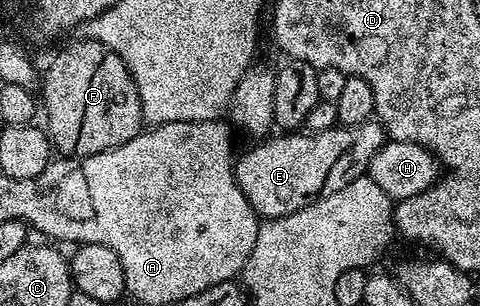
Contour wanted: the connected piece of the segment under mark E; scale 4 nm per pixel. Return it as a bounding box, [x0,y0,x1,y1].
[234,118,388,220]

